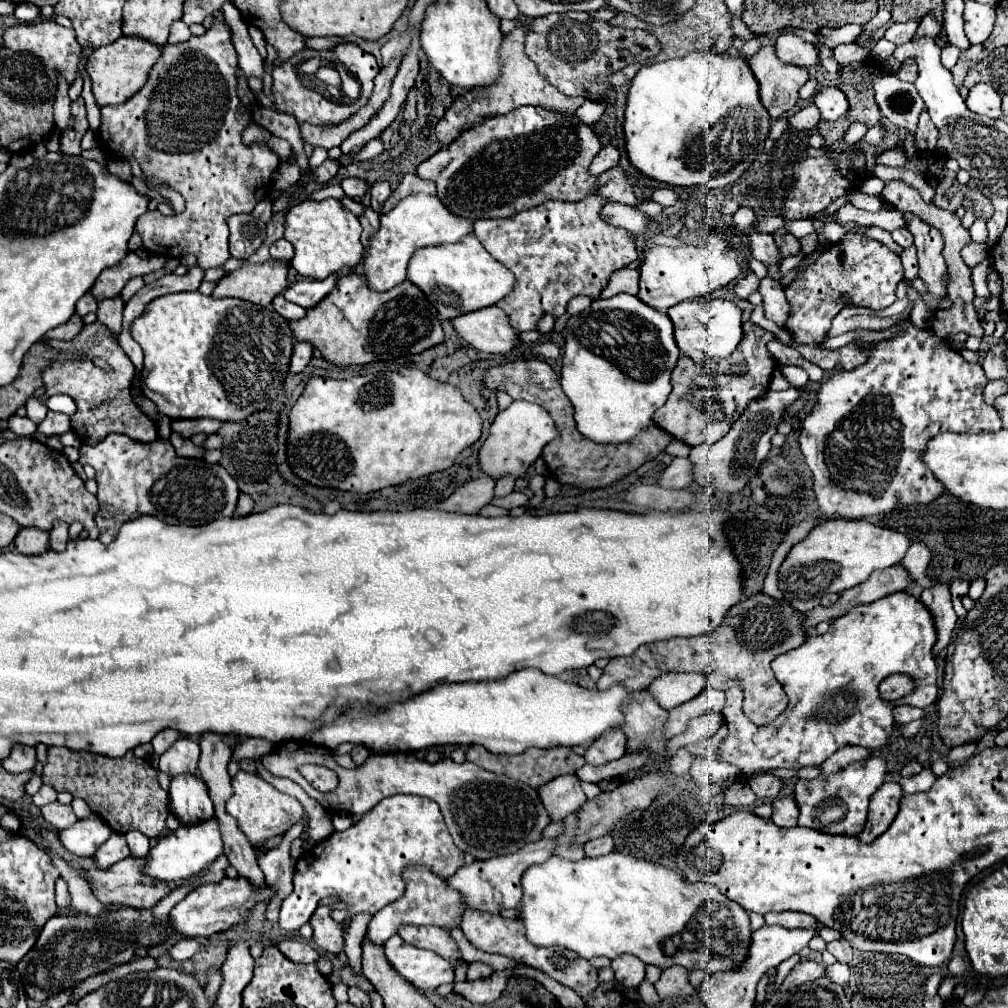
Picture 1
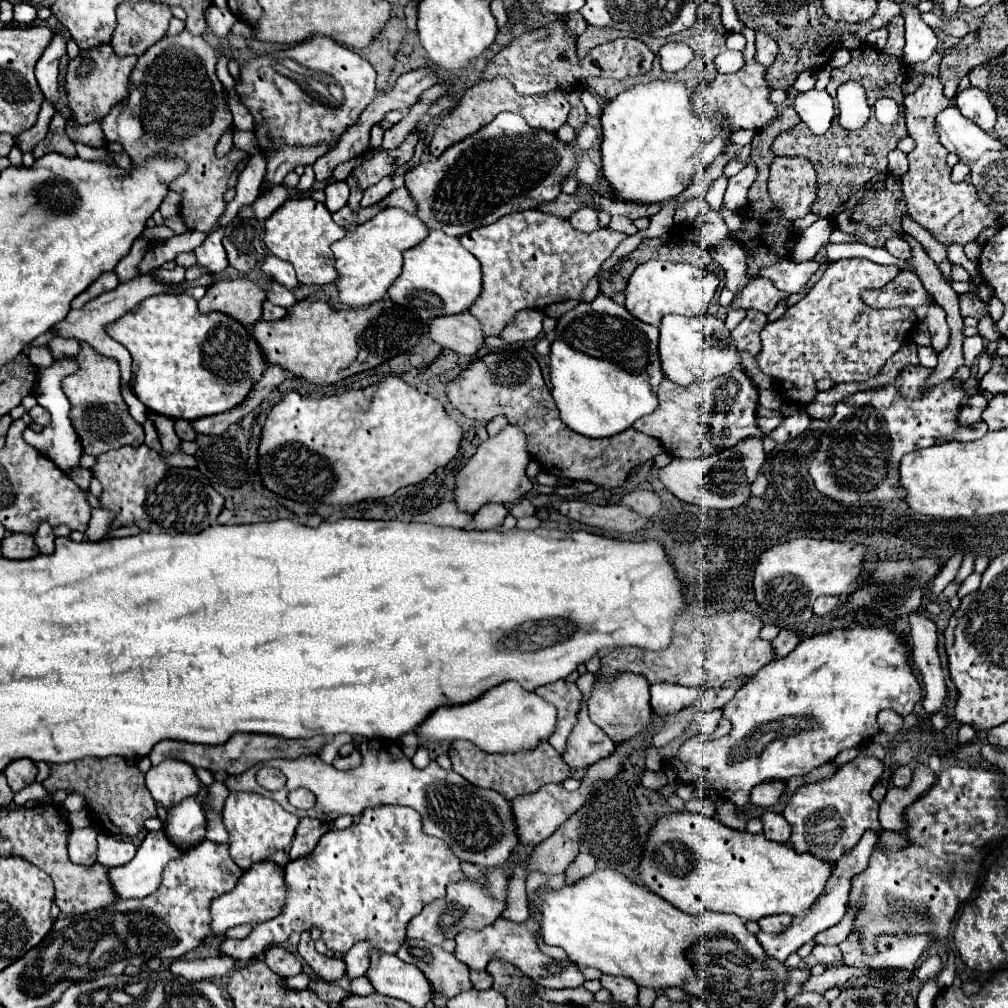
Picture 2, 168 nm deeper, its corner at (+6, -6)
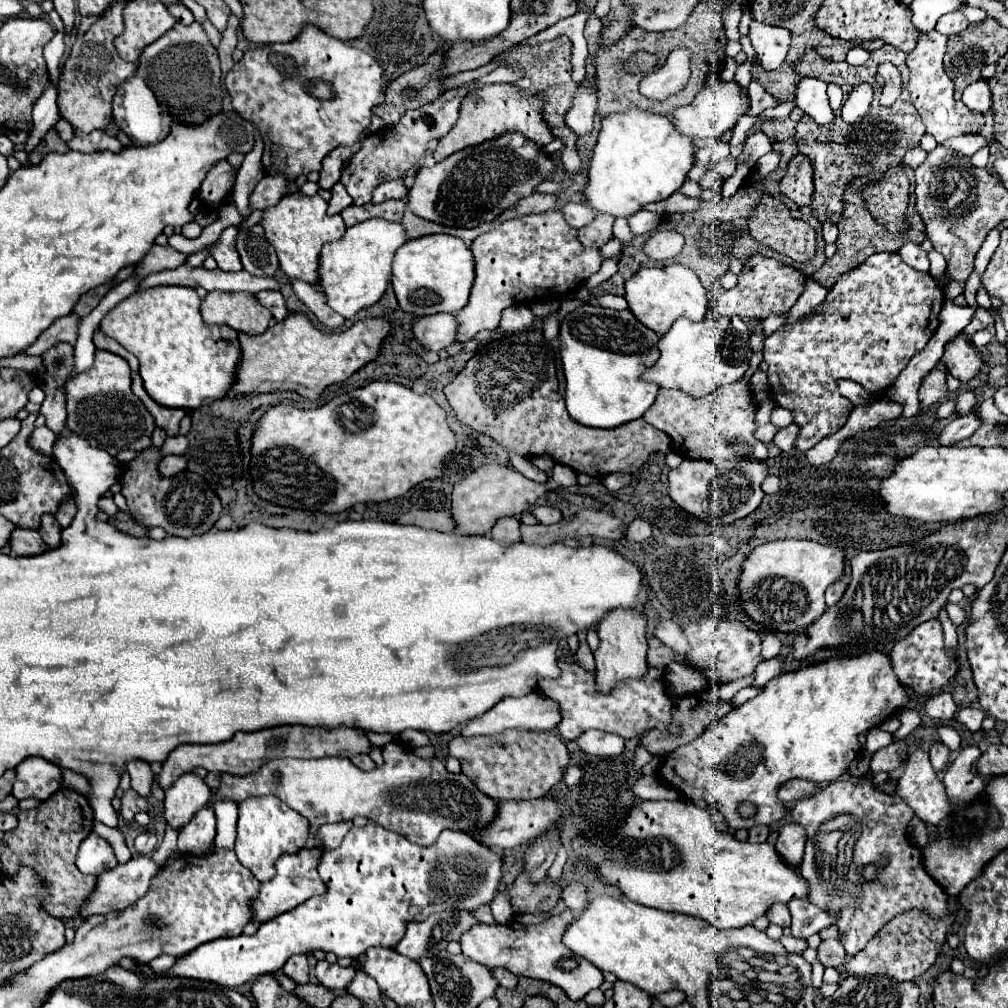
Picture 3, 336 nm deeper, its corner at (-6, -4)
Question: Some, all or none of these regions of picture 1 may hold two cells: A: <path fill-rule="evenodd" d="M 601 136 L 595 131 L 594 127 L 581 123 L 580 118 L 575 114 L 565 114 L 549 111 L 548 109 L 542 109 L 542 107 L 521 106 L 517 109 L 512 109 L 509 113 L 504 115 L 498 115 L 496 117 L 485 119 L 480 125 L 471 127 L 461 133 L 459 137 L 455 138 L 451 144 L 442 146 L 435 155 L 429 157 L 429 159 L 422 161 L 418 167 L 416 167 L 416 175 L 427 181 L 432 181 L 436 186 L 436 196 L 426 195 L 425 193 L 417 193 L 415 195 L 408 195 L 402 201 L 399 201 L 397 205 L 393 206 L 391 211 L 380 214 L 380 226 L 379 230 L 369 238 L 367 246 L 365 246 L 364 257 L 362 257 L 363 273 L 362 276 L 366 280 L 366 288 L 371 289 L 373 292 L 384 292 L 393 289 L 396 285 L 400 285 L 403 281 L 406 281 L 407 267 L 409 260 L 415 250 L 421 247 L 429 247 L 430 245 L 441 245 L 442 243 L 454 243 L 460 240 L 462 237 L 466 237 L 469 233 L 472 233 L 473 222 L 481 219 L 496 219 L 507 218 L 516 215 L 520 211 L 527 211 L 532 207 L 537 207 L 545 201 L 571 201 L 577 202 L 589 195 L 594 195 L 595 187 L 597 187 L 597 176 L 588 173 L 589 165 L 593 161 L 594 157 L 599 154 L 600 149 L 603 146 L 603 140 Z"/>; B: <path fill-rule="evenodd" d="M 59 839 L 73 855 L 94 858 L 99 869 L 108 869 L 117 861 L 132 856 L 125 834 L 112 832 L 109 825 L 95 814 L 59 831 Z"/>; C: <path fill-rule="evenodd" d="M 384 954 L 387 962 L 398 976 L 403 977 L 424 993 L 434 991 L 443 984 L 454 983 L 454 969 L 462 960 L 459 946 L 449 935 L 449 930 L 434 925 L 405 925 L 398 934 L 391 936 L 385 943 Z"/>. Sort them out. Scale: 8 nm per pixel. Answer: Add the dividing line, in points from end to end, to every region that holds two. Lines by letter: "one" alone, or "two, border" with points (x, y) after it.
A: two, border (436, 195), (450, 212), (472, 222)
B: two, border (112, 832), (96, 849), (92, 855), (93, 857)
C: two, border (398, 934), (406, 943), (435, 952), (444, 958), (453, 969)

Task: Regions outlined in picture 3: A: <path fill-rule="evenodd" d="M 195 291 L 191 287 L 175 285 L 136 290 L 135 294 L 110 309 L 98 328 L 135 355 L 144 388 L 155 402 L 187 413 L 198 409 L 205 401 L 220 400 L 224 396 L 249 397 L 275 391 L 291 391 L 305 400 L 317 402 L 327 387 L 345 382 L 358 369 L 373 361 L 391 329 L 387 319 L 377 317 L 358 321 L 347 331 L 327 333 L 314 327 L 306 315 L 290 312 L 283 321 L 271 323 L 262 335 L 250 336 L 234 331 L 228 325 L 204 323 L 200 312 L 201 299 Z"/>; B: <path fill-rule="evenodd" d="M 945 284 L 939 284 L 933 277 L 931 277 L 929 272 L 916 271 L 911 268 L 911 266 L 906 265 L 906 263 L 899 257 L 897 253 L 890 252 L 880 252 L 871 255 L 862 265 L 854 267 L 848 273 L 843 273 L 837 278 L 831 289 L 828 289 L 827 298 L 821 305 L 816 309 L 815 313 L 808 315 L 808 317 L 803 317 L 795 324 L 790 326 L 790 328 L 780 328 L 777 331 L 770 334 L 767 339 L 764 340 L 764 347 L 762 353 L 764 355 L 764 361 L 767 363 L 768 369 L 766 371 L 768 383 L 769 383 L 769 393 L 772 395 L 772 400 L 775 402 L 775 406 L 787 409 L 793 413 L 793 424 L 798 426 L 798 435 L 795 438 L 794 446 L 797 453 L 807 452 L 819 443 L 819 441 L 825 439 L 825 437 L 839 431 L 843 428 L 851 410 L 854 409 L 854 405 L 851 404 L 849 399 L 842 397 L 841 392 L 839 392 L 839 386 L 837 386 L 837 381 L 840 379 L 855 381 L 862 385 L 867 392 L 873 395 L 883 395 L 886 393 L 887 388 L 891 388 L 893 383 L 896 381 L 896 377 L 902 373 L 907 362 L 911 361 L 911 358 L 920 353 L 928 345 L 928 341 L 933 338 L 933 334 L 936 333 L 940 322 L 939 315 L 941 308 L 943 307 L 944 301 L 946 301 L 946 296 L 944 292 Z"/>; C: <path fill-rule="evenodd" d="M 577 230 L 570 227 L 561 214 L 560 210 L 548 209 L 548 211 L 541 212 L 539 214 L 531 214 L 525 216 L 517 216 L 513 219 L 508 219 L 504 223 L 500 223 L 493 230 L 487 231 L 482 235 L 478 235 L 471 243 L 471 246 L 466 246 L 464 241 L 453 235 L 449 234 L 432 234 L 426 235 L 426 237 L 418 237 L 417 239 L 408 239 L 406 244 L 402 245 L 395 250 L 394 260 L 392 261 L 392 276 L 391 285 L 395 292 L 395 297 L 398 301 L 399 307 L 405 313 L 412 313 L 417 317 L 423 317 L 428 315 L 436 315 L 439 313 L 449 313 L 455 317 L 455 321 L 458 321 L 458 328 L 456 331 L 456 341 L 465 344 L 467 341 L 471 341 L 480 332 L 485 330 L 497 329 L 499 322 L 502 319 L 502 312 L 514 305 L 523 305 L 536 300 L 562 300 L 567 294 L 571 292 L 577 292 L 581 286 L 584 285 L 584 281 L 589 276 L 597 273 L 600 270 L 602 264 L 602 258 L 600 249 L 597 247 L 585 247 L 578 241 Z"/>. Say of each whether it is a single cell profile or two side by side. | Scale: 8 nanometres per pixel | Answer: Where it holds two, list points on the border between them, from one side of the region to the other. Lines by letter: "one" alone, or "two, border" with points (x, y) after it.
A: two, border (238, 332), (241, 358), (233, 376), (234, 383), (226, 395)
B: one
C: two, border (468, 246), (473, 256), (473, 283), (466, 305), (454, 316)

